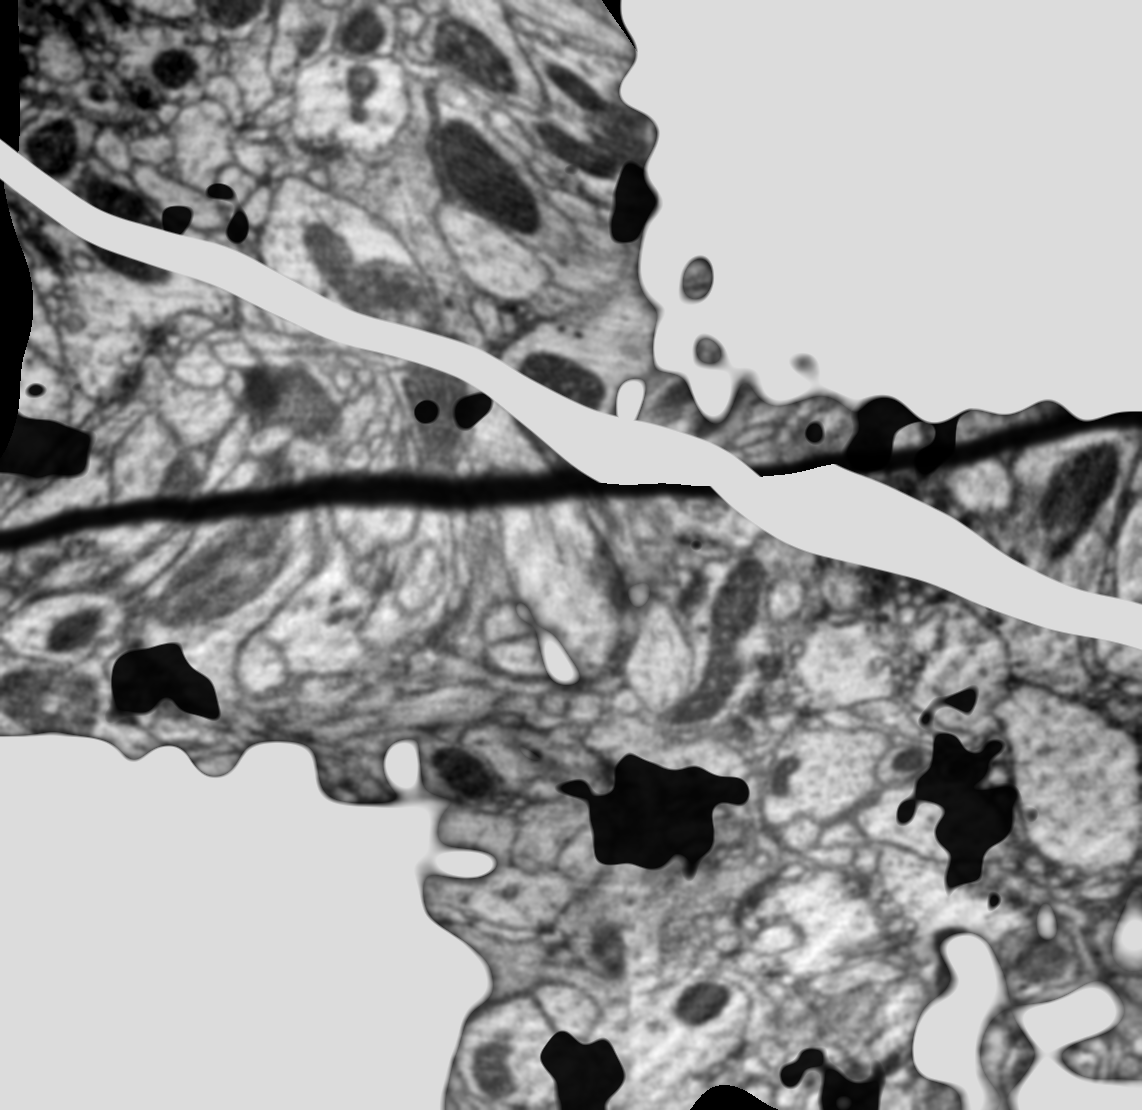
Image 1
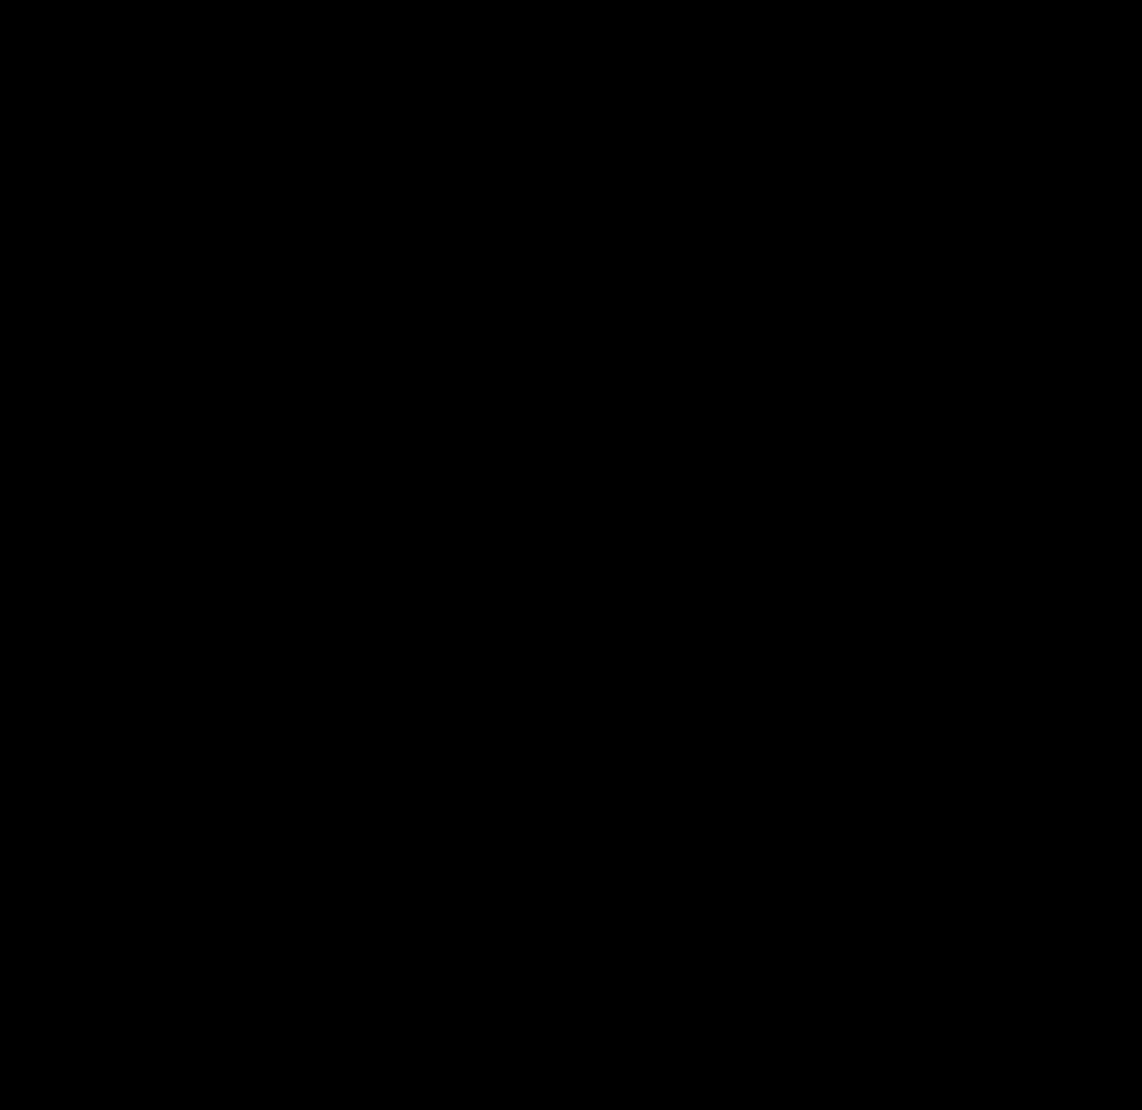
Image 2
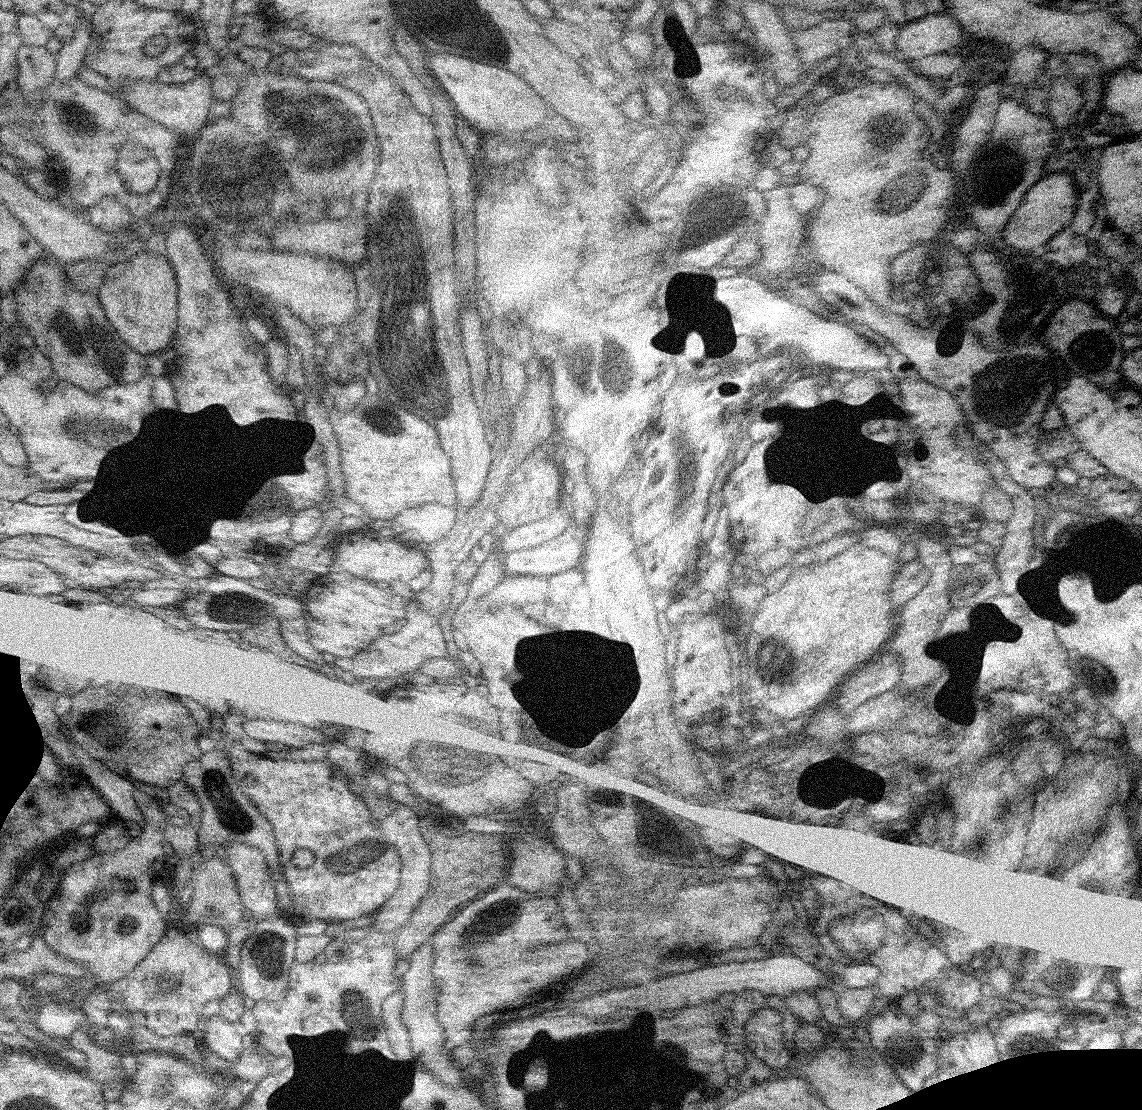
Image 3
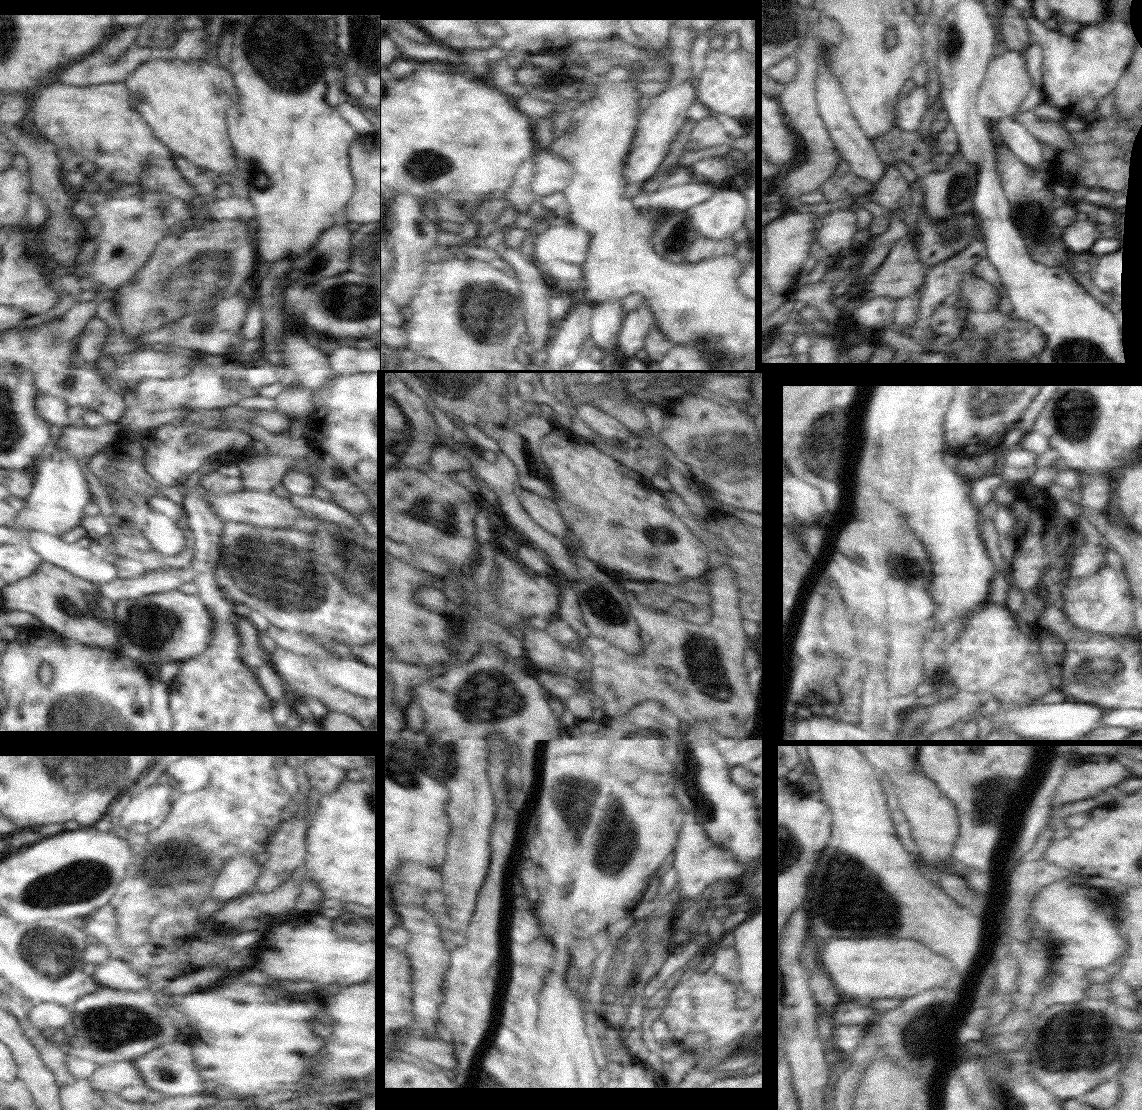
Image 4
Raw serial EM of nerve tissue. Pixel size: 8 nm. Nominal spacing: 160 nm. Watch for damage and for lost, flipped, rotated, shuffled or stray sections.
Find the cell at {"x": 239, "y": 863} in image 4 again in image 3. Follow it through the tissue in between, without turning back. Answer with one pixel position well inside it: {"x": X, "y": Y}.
{"x": 307, "y": 520}

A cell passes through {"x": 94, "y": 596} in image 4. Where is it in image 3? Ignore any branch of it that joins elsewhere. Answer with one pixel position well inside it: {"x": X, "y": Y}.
{"x": 73, "y": 334}

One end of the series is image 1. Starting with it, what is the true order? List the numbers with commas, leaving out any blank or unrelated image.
1, 3, 4

